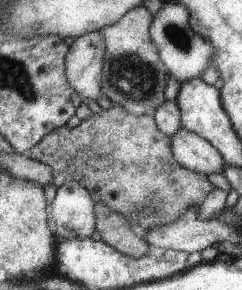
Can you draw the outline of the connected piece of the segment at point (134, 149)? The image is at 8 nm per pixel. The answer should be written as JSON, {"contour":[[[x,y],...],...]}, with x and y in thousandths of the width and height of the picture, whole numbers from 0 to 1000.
{"contour":[[[475,362],[455,376],[421,383],[417,397],[384,393],[364,410],[339,414],[310,441],[244,438],[207,462],[186,466],[182,479],[165,483],[116,528],[116,541],[136,552],[186,562],[219,590],[219,631],[231,645],[252,641],[260,631],[293,624],[326,624],[380,676],[397,697],[421,697],[455,714],[459,724],[500,734],[517,752],[537,752],[545,769],[570,766],[603,783],[603,793],[632,786],[649,776],[678,776],[719,759],[731,759],[752,738],[785,734],[785,721],[802,710],[835,707],[839,693],[868,672],[880,638],[860,621],[860,607],[760,576],[744,566],[707,517],[707,479],[678,459],[678,452],[640,421],[628,393],[554,397],[541,393],[517,369]]]}

